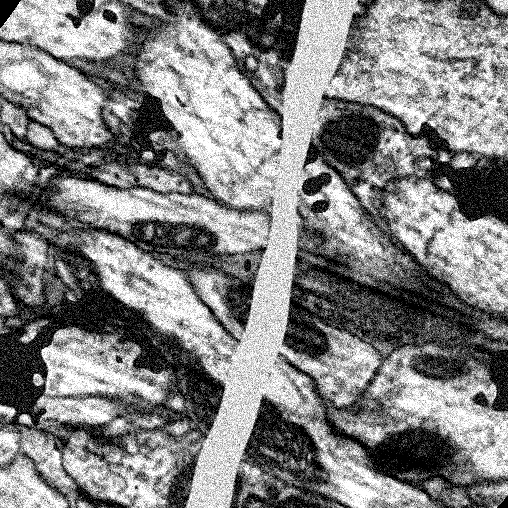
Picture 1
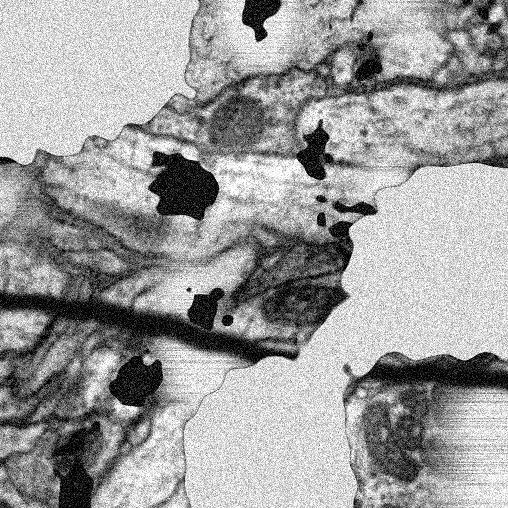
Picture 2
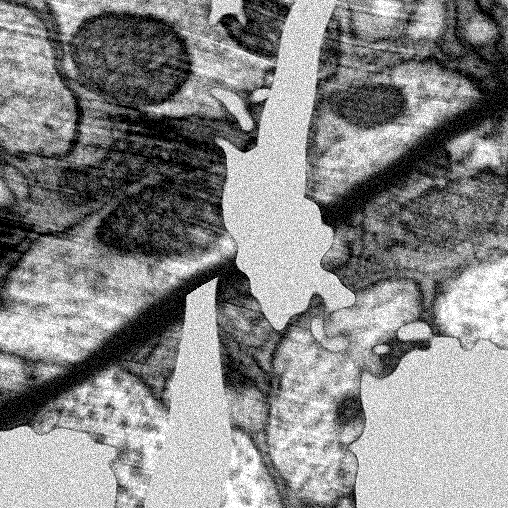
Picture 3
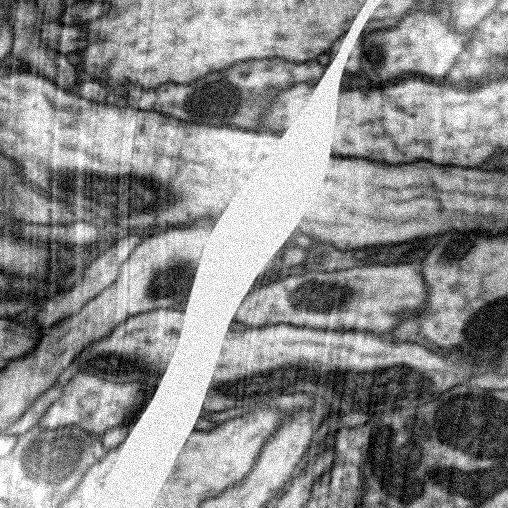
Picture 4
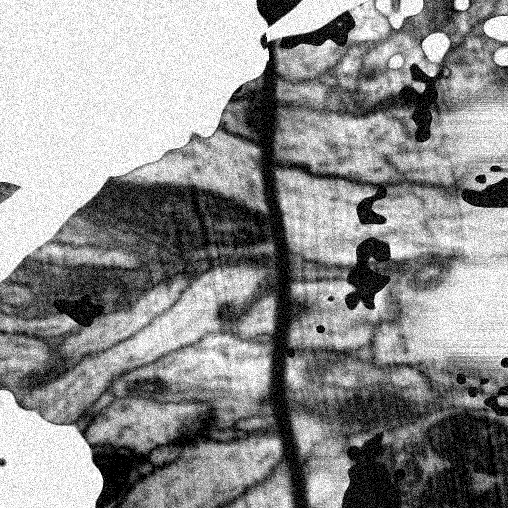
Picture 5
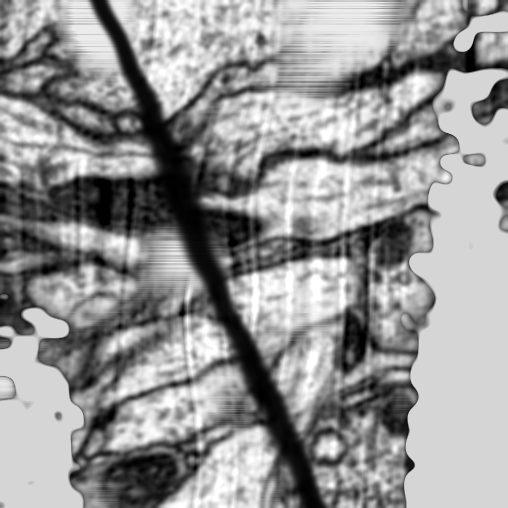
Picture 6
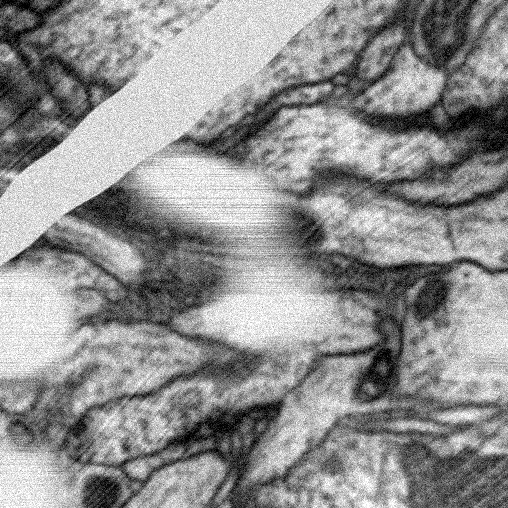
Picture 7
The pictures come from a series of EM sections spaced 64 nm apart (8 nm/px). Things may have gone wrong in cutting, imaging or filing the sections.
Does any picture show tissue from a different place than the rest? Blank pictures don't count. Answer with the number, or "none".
3

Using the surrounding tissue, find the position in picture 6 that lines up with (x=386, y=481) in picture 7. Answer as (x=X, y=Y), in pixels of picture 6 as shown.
(x=383, y=450)

